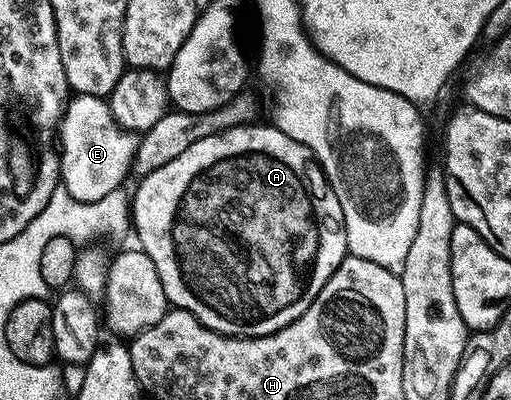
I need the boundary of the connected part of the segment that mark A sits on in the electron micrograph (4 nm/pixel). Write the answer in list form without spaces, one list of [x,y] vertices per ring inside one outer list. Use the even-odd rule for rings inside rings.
[[[248,123],[238,125],[232,129],[221,131],[217,135],[209,135],[205,139],[197,139],[193,147],[181,151],[177,159],[169,159],[163,167],[157,167],[157,171],[142,178],[133,189],[133,200],[129,205],[129,217],[133,222],[133,233],[139,236],[138,248],[142,249],[149,259],[153,259],[153,267],[157,267],[157,275],[161,279],[161,287],[165,287],[165,295],[168,302],[174,308],[184,309],[193,314],[206,329],[212,329],[223,333],[227,337],[264,337],[275,333],[281,327],[293,323],[317,299],[321,287],[333,275],[333,271],[347,252],[347,232],[343,222],[341,203],[328,183],[323,168],[312,157],[309,147],[305,147],[297,139],[285,135],[285,131],[275,128],[274,124],[259,125],[260,123]]]

